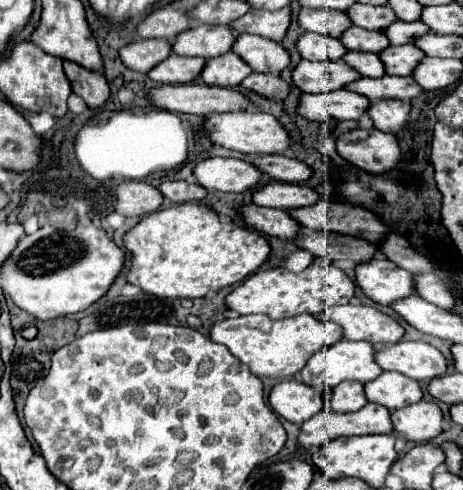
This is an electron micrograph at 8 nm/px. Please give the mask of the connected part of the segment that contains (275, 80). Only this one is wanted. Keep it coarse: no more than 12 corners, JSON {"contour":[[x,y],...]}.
{"contour":[[253,71],[241,87],[269,99],[285,99],[291,85],[279,75]]}

